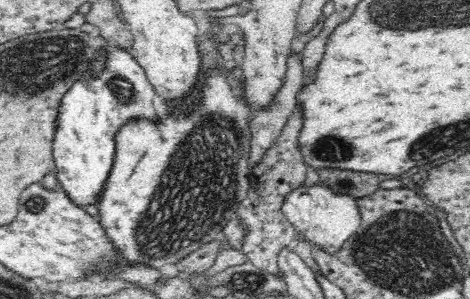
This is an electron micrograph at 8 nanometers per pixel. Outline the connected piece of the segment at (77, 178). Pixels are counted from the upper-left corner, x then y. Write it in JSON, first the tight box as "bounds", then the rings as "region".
{"bounds":[54,46,161,209],"region":[[[114,46],[109,53],[106,71],[102,71],[98,79],[78,81],[74,89],[66,93],[62,103],[60,131],[54,141],[54,159],[56,179],[74,205],[84,209],[98,206],[102,201],[114,167],[118,131],[133,121],[146,119],[158,122],[161,118],[153,105],[157,97],[154,86],[135,57]]]}

